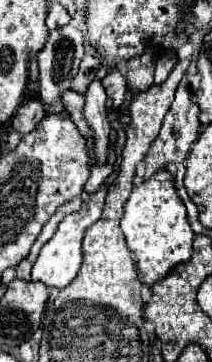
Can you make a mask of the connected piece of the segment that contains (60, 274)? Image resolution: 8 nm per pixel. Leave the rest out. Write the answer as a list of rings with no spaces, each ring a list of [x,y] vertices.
[[[101,187],[97,193],[91,195],[91,201],[87,205],[81,207],[81,211],[73,213],[73,215],[67,215],[59,227],[57,227],[57,233],[41,247],[35,263],[33,263],[33,269],[31,269],[31,281],[41,281],[45,283],[49,289],[65,289],[79,273],[79,267],[81,267],[81,239],[83,239],[83,233],[89,225],[93,225],[99,217],[101,217],[101,211],[103,211],[103,203],[105,203],[105,187]]]

